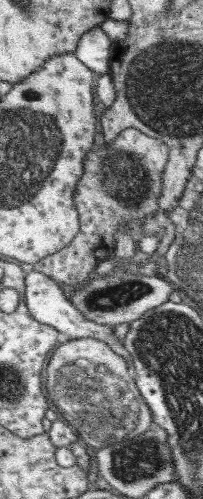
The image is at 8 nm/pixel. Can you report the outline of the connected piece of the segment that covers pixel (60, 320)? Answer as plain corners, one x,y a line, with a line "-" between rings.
33,270
26,275
26,288
24,302
27,302
27,308
30,309
31,316
34,316
35,319
41,323
52,325
63,336
68,336
70,340
95,338
107,342
119,355
128,359
132,370
135,369
135,364
133,364
128,348
124,346
123,341
117,340
113,336
113,327
110,325
99,325
83,316
68,299
68,291
61,287
59,283
53,281
51,277

